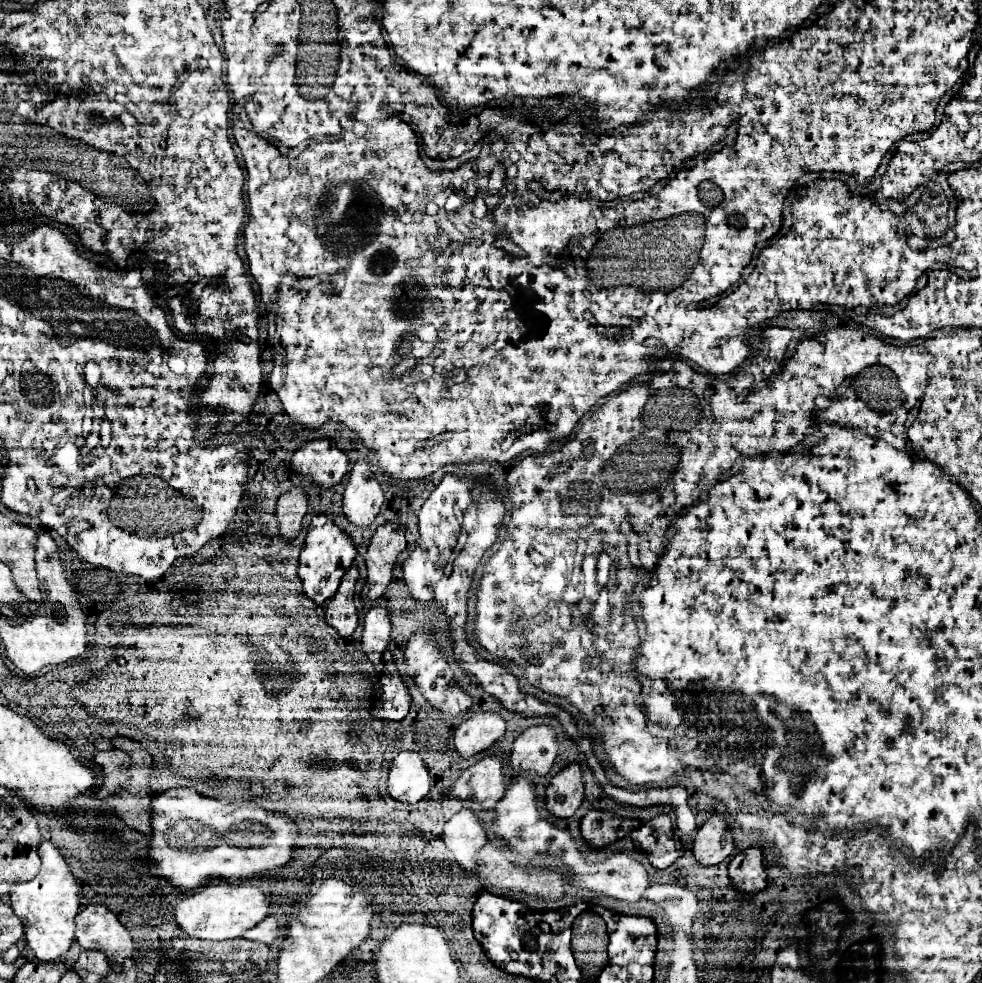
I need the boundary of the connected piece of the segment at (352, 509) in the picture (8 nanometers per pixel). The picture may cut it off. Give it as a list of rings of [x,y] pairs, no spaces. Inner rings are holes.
[[[368,460],[354,464],[344,490],[342,512],[354,526],[370,526],[380,512],[384,492],[370,472]]]

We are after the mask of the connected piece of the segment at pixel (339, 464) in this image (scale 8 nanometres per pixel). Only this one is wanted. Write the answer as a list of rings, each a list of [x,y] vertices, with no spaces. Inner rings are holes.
[[[332,440],[304,442],[302,448],[292,454],[292,460],[290,460],[290,472],[292,474],[308,476],[320,488],[332,488],[332,486],[340,484],[344,474],[346,474],[346,468],[348,468],[348,456],[342,450],[338,450]]]

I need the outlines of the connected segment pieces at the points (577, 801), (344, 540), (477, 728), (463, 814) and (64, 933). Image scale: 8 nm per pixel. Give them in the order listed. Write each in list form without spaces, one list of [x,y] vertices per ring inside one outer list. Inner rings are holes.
[[[570,764],[562,772],[554,774],[548,782],[544,802],[552,816],[570,818],[584,800],[582,770],[578,764]]]
[[[324,514],[314,516],[308,526],[306,540],[298,558],[298,578],[302,580],[302,592],[316,604],[324,604],[326,600],[330,600],[336,594],[344,572],[352,566],[354,556],[356,556],[356,548],[350,536],[342,532],[332,522],[330,516],[324,516]]]
[[[476,712],[464,720],[454,732],[454,748],[460,758],[472,758],[488,750],[498,738],[504,736],[506,722],[494,712]]]
[[[460,810],[454,814],[446,822],[440,838],[462,870],[470,870],[474,866],[474,854],[488,842],[484,826],[472,810]]]
[[[40,868],[38,876],[30,882],[12,884],[10,904],[14,914],[24,922],[24,938],[30,950],[40,962],[50,962],[60,958],[74,942],[76,914],[80,912],[80,886],[70,870],[58,868]]]

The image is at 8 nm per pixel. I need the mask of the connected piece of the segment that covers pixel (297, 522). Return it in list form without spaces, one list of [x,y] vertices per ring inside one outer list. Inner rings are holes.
[[[292,488],[290,492],[282,494],[276,504],[276,518],[280,536],[284,540],[294,540],[300,534],[302,518],[308,510],[308,498],[302,488]]]

